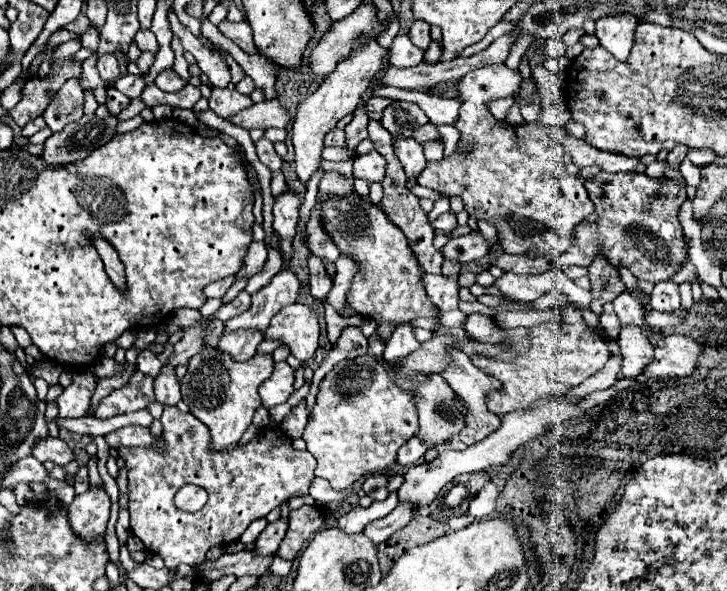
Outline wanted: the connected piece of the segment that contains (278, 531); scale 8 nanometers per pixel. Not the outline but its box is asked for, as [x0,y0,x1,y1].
[255,520,287,556]

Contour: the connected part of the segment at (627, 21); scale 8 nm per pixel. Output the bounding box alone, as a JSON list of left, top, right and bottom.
[597,14,639,60]

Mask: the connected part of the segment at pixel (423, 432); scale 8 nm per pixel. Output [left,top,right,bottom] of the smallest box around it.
[415,374,465,446]

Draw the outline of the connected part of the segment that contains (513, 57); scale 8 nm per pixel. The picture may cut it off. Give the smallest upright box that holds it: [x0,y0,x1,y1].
[505,34,534,70]

